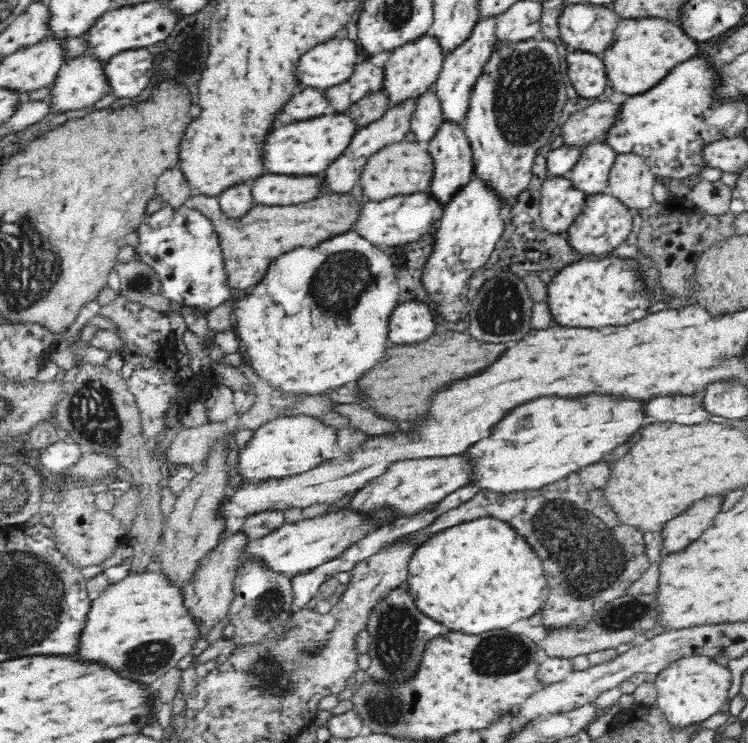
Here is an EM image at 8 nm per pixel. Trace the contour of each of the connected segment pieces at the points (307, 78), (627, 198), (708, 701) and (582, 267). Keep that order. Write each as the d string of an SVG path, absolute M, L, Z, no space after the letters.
M334 38L318 44L300 60L300 82L304 86L326 90L346 82L362 59L352 40Z
M617 154L616 162L611 168L608 186L605 191L609 195L615 196L622 204L625 204L631 211L637 209L639 212L650 208L655 203L652 195L652 188L657 183L656 175L644 162L641 156L636 154Z
M688 656L670 663L662 672L655 675L657 699L655 706L677 727L701 723L713 714L718 714L728 700L728 690L732 682L728 667L717 664L706 656Z
M610 256L580 260L560 270L554 280L548 282L550 311L557 324L569 327L603 327L630 324L644 318L654 302L654 288L642 274L638 260Z

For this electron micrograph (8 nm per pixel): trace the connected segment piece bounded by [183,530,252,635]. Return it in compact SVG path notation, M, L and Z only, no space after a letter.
M224 530L220 534L216 548L208 551L199 560L196 570L194 570L188 582L183 586L186 605L189 606L192 615L196 615L202 621L200 631L204 635L228 615L235 598L233 580L238 567L243 563L244 552L248 550L248 544L251 541L242 530L238 530L238 532Z

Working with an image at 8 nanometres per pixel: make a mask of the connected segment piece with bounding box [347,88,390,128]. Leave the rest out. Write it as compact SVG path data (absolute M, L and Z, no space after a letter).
M382 88L379 91L367 94L364 98L355 102L347 113L354 118L358 126L371 124L380 120L388 111L390 105L390 93Z

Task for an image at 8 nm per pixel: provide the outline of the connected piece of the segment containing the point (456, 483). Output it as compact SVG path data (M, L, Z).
M468 453L396 460L382 476L370 480L368 486L356 492L346 507L352 506L362 511L371 511L380 505L390 504L396 505L401 517L420 513L425 508L441 502L456 490L472 483L475 479L475 467L475 460Z

